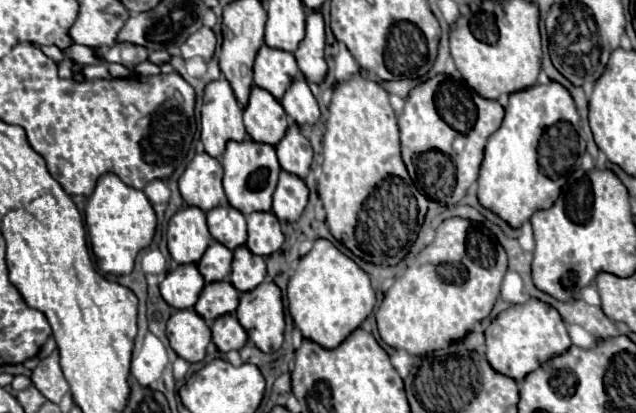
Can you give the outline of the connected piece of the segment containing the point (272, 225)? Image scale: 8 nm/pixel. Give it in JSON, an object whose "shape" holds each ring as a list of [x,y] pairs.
{"shape":[[[253,211],[247,215],[247,247],[255,255],[271,255],[283,245],[279,219],[271,211]]]}

